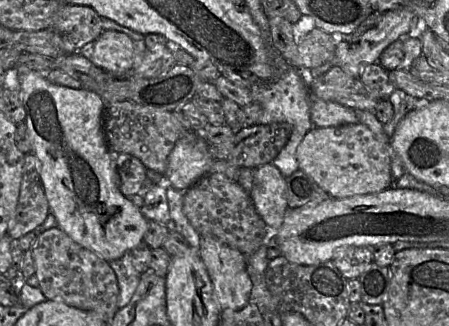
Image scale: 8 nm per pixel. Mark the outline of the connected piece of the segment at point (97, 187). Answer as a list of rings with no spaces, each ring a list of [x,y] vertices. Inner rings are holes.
[[[37,71],[21,72],[18,81],[26,110],[24,122],[29,129],[32,153],[39,160],[50,213],[54,215],[57,227],[76,243],[107,262],[119,259],[143,241],[148,221],[119,189],[116,155],[109,148],[104,133],[106,105],[97,93],[53,84],[45,74]]]

